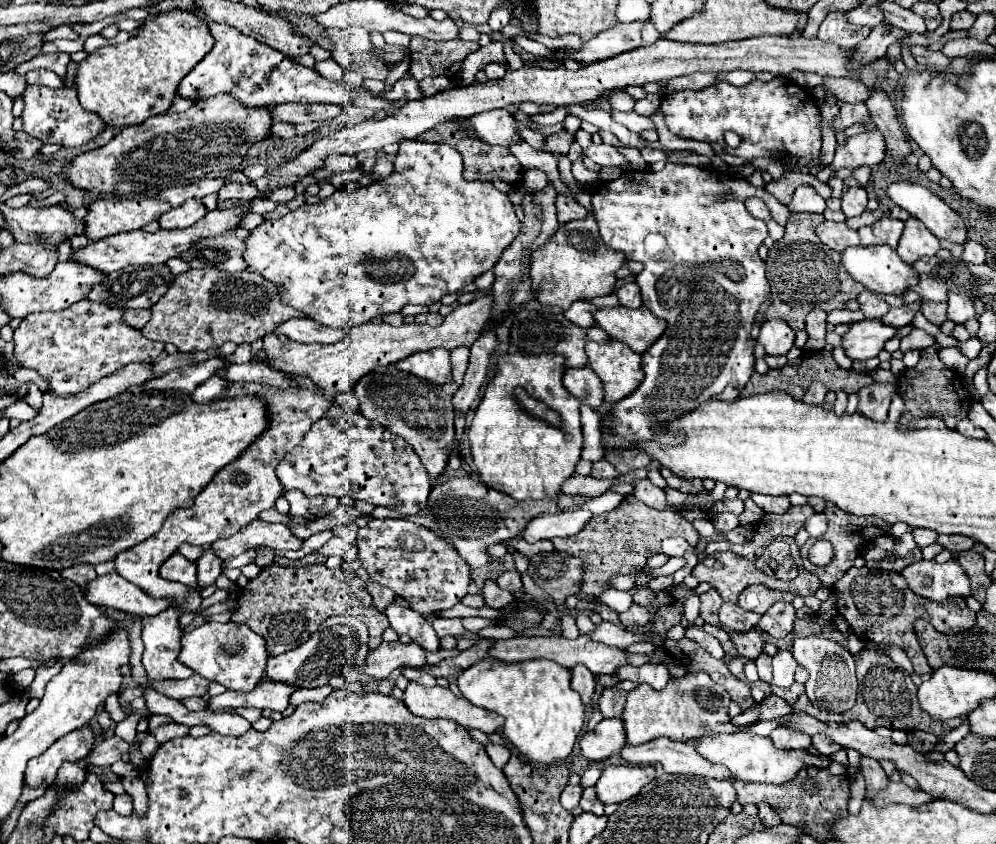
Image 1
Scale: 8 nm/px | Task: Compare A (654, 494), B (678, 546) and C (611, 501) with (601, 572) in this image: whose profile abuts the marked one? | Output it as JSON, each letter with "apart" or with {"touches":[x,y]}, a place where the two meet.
{"A":{"touches":[646,503]},"B":{"touches":[674,536]},"C":{"touches":[611,510]}}

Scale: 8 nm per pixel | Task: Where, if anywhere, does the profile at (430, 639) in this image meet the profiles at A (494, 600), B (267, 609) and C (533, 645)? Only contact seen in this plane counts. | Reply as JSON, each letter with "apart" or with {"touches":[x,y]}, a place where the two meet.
{"A":"apart","B":{"touches":[386,618]},"C":"apart"}

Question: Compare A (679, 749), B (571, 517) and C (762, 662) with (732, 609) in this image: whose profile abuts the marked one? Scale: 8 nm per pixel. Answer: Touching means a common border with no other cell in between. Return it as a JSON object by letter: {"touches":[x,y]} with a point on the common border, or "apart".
{"A":"apart","B":"apart","C":"apart"}

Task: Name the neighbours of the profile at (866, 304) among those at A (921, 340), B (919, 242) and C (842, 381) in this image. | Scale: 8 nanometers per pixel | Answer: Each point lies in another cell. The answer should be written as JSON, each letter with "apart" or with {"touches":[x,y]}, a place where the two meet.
{"A":"apart","B":"apart","C":"apart"}

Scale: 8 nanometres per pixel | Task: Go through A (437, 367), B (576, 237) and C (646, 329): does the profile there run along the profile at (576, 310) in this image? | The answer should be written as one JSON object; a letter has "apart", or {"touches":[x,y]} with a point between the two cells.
{"A":"apart","B":{"touches":[573,302]},"C":{"touches":[593,317]}}

